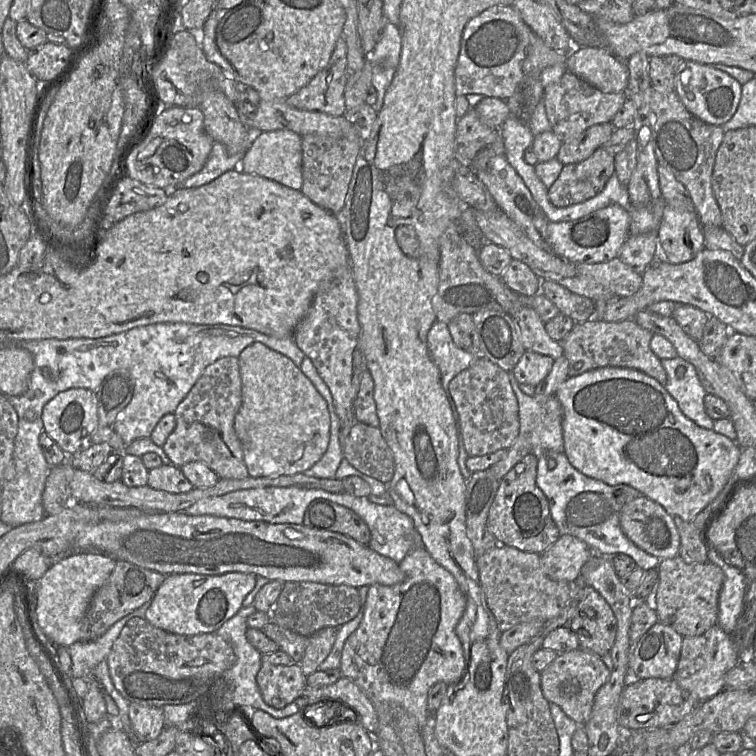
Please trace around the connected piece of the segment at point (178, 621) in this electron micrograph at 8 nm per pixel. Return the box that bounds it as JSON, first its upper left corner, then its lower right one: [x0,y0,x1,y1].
[144,572,255,635]

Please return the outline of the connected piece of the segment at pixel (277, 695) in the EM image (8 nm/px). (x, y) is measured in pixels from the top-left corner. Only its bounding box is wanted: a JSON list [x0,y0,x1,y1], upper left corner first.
[256,663,307,709]

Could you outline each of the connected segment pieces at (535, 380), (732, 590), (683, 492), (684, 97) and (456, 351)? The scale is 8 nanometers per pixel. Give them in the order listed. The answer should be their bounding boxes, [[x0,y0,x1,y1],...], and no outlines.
[[512,351,554,386],[708,547,748,638],[557,367,741,522],[674,61,742,126],[427,321,481,423]]

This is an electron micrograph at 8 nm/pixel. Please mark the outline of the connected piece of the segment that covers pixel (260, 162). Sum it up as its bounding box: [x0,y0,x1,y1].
[239,129,302,191]

